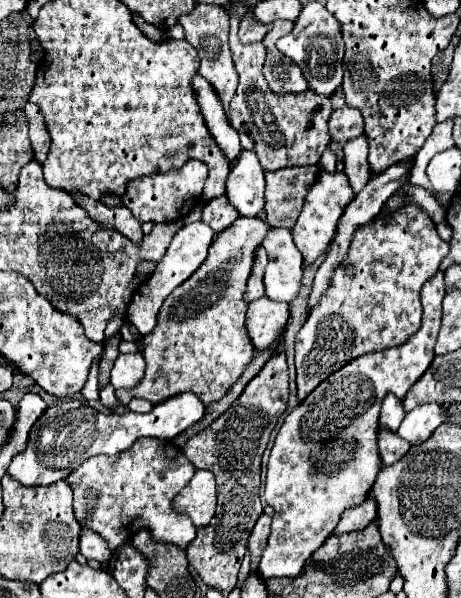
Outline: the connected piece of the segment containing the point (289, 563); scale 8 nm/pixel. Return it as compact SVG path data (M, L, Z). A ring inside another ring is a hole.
M438 271L428 279L422 287L422 327L408 343L400 347L392 347L388 351L378 351L372 355L364 355L360 359L354 359L334 375L330 375L320 387L316 401L313 393L310 398L300 402L298 407L284 419L284 425L280 427L274 447L270 451L268 459L268 475L264 485L264 497L266 503L274 507L272 517L272 533L268 537L268 545L262 553L260 561L260 577L296 577L300 575L306 559L330 537L336 523L340 521L340 511L344 507L354 507L356 503L362 503L368 497L368 491L372 483L376 481L376 475L382 467L380 453L376 447L376 433L378 433L378 417L380 417L380 405L388 391L392 391L396 397L406 397L408 389L424 375L424 371L430 367L434 359L434 343L440 329L442 319L442 299L444 299L444 273Z

